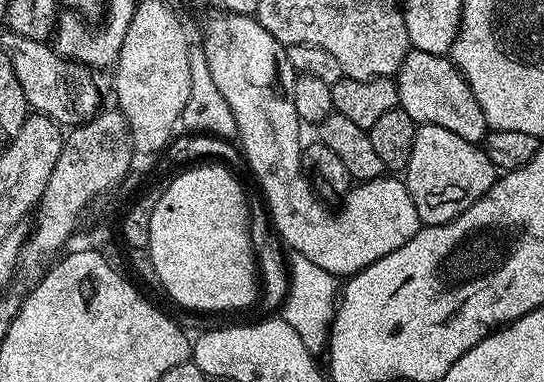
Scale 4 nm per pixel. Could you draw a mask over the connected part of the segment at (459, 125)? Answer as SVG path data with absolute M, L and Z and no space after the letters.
M409 50L394 78L400 98L399 110L410 113L417 125L437 123L442 125L442 129L450 129L450 133L458 133L462 141L483 144L484 137L490 130L486 113L482 113L482 105L478 105L470 85L451 58Z

